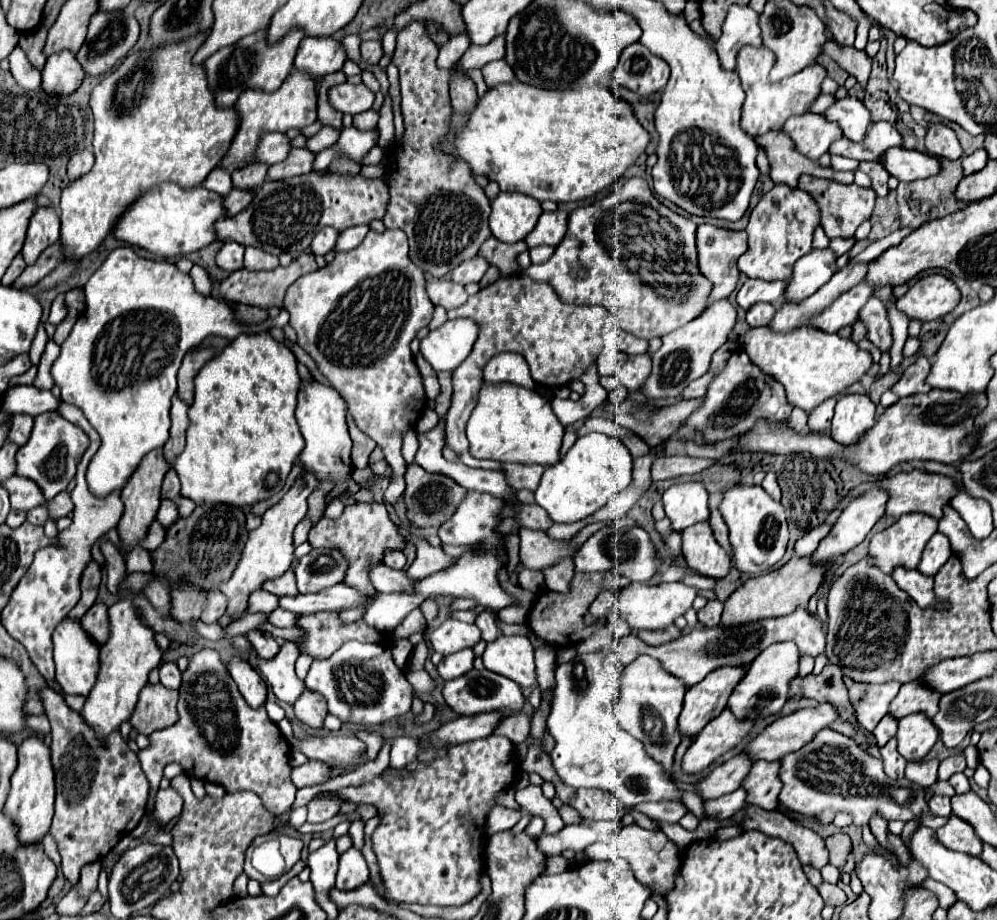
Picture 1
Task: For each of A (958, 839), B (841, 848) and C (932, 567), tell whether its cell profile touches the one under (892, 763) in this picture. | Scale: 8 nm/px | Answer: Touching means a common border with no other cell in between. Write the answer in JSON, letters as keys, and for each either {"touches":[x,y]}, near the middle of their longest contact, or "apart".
{"A":"apart","B":"apart","C":"apart"}

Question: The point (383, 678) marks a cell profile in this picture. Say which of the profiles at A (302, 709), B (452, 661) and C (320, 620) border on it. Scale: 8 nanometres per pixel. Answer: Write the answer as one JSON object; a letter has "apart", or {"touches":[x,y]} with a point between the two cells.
{"A":{"touches":[322,695]},"B":"apart","C":{"touches":[350,640]}}

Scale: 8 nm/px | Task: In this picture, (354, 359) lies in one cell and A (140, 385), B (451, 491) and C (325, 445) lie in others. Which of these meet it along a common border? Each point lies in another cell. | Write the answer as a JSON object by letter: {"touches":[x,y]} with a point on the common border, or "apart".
{"A":{"touches":[288,314]},"B":{"touches":[404,478]},"C":{"touches":[341,396]}}

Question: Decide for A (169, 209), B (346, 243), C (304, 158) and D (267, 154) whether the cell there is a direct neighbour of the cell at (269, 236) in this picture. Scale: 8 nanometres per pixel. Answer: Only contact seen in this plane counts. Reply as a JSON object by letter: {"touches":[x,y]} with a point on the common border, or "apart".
{"A":{"touches":[213,226]},"B":{"touches":[354,226]},"C":{"touches":[289,178]},"D":"apart"}

